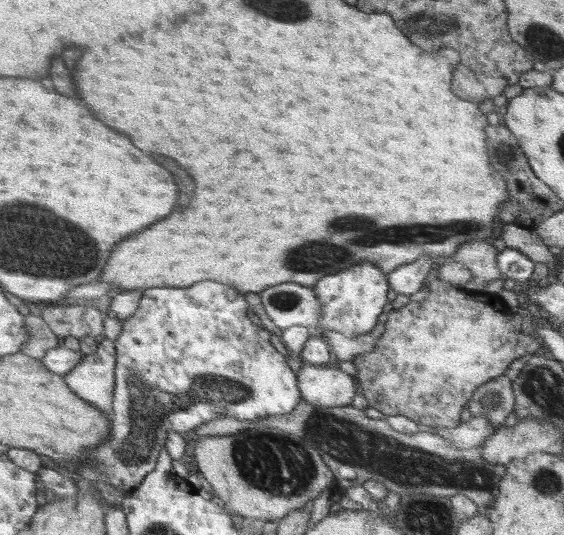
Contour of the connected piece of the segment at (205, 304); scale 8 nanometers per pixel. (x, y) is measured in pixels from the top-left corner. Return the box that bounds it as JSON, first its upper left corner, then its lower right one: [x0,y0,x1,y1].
[75,281,300,493]

